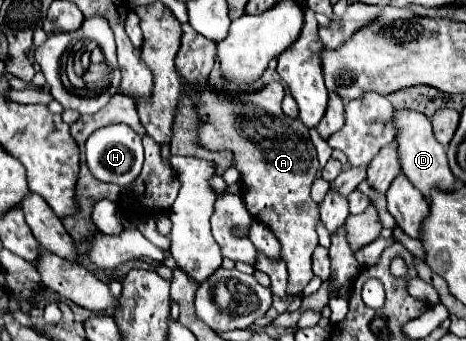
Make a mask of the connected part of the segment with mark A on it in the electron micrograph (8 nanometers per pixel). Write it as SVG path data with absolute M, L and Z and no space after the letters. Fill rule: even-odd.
M277 82L247 96L229 96L229 100L227 94L211 94L211 88L207 86L199 100L199 112L203 112L199 144L209 150L231 150L235 154L233 166L243 172L241 194L245 206L255 220L265 222L279 238L281 258L289 272L287 294L293 296L301 294L313 278L311 254L319 246L315 230L319 222L319 204L311 198L309 190L319 170L319 160L307 126L301 120L283 114L283 96L285 90ZM251 108L257 112L249 112Z

